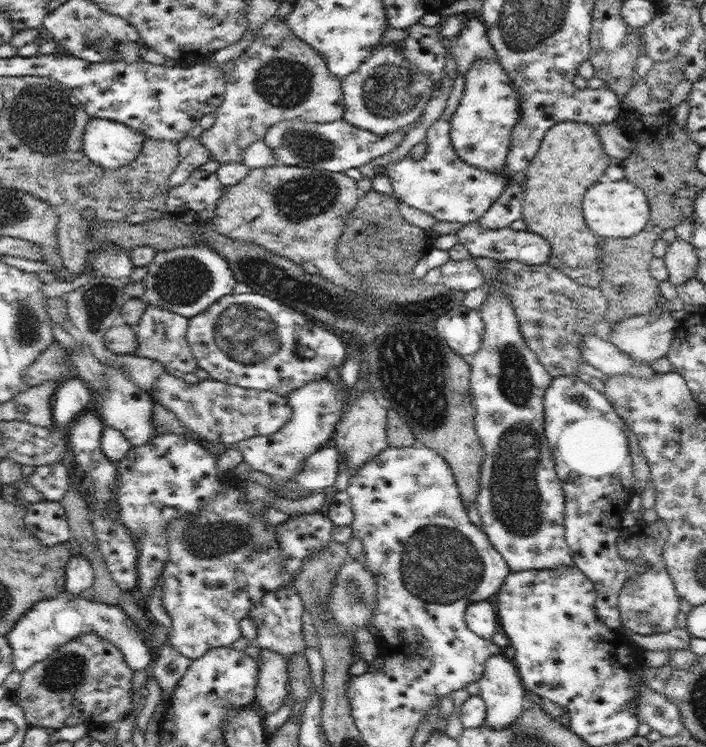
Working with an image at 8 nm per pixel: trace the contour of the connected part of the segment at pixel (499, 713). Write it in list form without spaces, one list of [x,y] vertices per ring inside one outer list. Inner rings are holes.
[[[504,654],[490,656],[485,666],[482,678],[478,680],[480,696],[486,704],[485,724],[483,726],[486,729],[503,730],[518,720],[522,710],[525,710],[527,699],[531,696],[522,684],[522,679],[512,659],[508,659]]]

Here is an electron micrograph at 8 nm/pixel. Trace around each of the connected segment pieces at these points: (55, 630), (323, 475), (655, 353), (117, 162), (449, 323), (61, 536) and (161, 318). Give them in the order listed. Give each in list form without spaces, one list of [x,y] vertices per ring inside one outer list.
[[[66,591],[47,600],[34,602],[34,605],[18,620],[14,629],[6,636],[13,651],[13,671],[19,673],[26,672],[34,664],[45,661],[49,655],[52,655],[52,652],[59,650],[64,644],[67,644],[66,642],[86,634],[94,634],[104,638],[104,640],[108,640],[110,644],[118,648],[125,664],[134,672],[145,670],[152,661],[155,661],[155,656],[149,650],[150,644],[146,642],[143,633],[119,606],[110,606],[102,602],[90,601],[87,600],[87,596],[75,596]]]
[[[322,447],[306,458],[302,470],[294,478],[299,490],[318,493],[331,487],[338,478],[340,468],[339,450],[336,447]]]
[[[664,310],[658,315],[644,314],[644,316],[632,316],[626,318],[618,324],[614,324],[610,334],[610,341],[618,346],[618,349],[630,355],[636,361],[644,361],[646,365],[651,365],[652,361],[668,356],[672,339],[678,320],[672,316],[669,310]]]
[[[92,117],[82,134],[82,151],[95,166],[114,171],[137,158],[145,138],[122,122]]]
[[[460,305],[449,313],[439,316],[434,326],[446,344],[471,365],[474,354],[477,354],[482,346],[485,332],[480,312]]]
[[[61,501],[30,503],[24,513],[24,524],[34,538],[50,547],[73,539]]]
[[[148,304],[144,314],[142,314],[140,323],[134,326],[136,340],[138,340],[138,354],[164,364],[166,373],[176,376],[176,378],[180,378],[188,372],[194,372],[199,366],[186,340],[188,321],[189,319],[186,316],[180,316],[176,312],[170,312],[166,308],[154,306],[154,304]]]

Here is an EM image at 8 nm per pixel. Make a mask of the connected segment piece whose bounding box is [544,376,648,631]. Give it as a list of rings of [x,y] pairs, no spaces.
[[[557,376],[552,379],[550,387],[544,395],[544,434],[548,440],[548,448],[554,457],[554,466],[558,479],[562,482],[565,498],[565,539],[572,560],[580,568],[588,580],[592,580],[596,592],[595,612],[598,619],[614,631],[622,631],[619,616],[618,598],[626,580],[641,577],[648,570],[646,559],[628,561],[620,556],[617,548],[618,535],[622,526],[630,498],[634,492],[633,460],[630,446],[626,438],[625,422],[614,410],[612,403],[594,390],[581,376]]]

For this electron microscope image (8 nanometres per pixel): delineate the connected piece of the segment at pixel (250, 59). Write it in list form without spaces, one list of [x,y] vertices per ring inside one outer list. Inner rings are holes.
[[[278,15],[266,21],[254,40],[241,55],[234,59],[234,71],[228,75],[222,105],[215,110],[216,122],[208,130],[204,130],[198,138],[214,160],[220,163],[242,163],[241,153],[254,142],[261,140],[268,127],[284,120],[302,119],[305,122],[326,124],[342,120],[345,112],[342,80],[334,76],[321,54],[316,52],[304,40],[300,40],[288,28],[288,24],[280,20]]]

